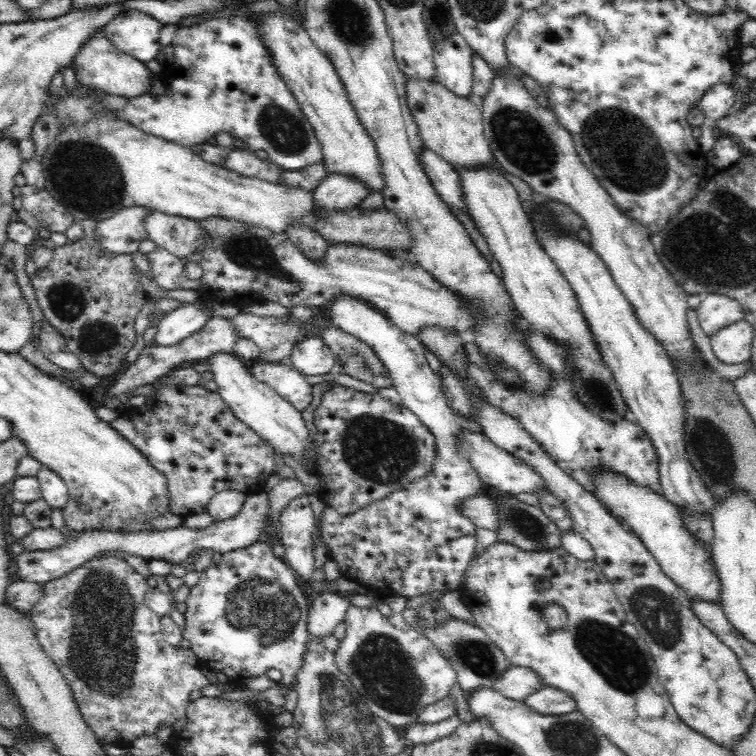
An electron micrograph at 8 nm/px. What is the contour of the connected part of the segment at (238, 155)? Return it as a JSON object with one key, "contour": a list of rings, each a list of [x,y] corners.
{"contour":[[[233,148],[224,158],[220,167],[236,171],[240,175],[256,177],[268,182],[279,183],[282,170],[278,165],[270,162],[270,159],[260,159],[248,149]]]}

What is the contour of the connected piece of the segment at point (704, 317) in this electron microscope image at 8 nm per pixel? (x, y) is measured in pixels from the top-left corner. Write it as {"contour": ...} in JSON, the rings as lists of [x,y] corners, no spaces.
{"contour":[[[703,295],[702,302],[695,311],[698,314],[700,327],[710,338],[718,334],[722,328],[745,319],[741,304],[721,295]]]}

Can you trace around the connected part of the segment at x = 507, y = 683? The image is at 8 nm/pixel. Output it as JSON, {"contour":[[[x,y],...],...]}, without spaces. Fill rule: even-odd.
{"contour":[[[509,665],[508,670],[494,682],[492,689],[510,700],[522,701],[543,686],[545,684],[532,669]]]}

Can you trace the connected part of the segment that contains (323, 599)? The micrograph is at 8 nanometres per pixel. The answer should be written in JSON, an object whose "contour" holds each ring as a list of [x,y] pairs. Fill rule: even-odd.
{"contour":[[[322,592],[310,600],[307,629],[310,636],[326,638],[343,622],[347,608],[352,605],[347,597],[336,592]]]}

